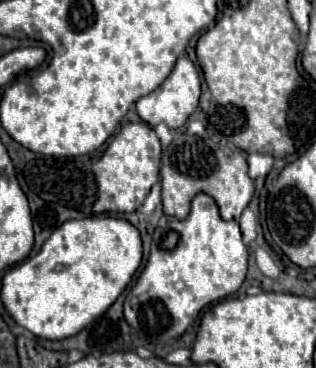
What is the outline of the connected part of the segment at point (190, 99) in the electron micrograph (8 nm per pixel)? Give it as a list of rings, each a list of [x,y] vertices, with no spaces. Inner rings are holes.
[[[181,56],[175,62],[175,68],[167,76],[167,80],[155,92],[137,100],[137,114],[149,126],[157,126],[163,122],[169,128],[181,128],[187,122],[187,118],[195,112],[195,108],[199,104],[199,96],[201,96],[201,82],[199,82],[197,68],[187,56]]]

